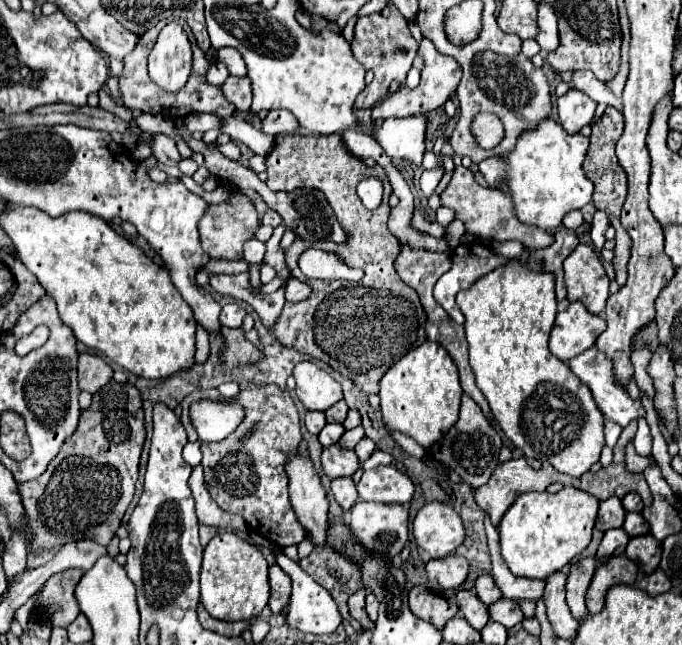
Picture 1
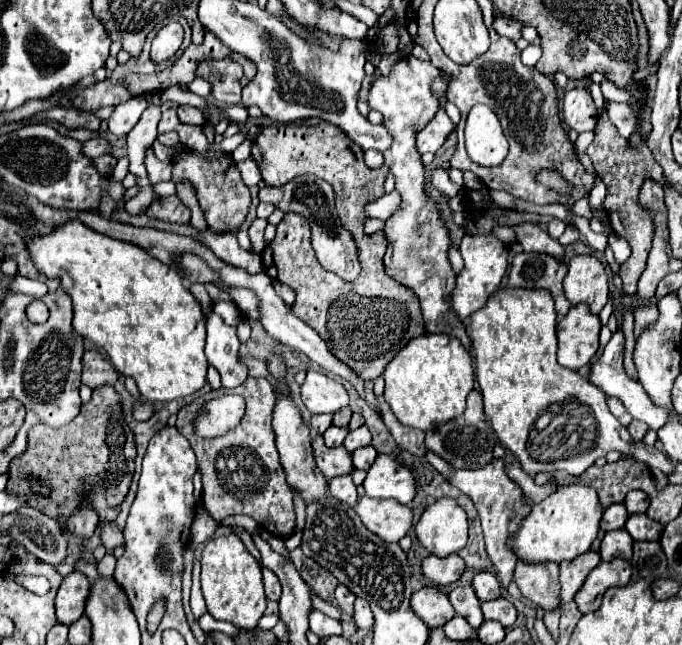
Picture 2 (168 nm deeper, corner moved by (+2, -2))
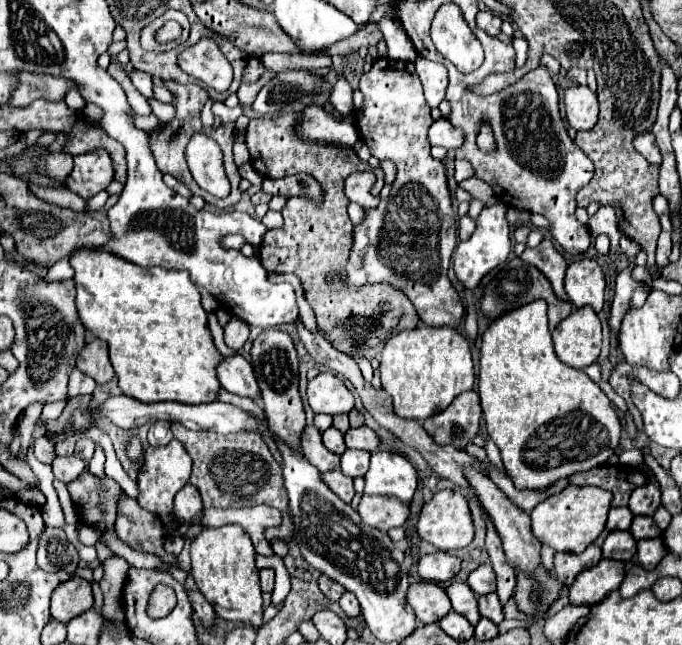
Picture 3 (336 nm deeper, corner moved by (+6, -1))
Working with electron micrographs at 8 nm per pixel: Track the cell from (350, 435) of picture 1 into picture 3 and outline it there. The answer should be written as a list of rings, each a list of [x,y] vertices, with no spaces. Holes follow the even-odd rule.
[[[361,426],[361,428],[351,428],[345,434],[345,444],[347,444],[347,448],[359,448],[359,450],[375,452],[379,448],[381,440],[369,426]]]

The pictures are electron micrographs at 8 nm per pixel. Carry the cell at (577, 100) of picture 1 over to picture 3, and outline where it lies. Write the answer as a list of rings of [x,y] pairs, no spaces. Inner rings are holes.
[[[571,86],[565,90],[565,110],[569,126],[575,130],[591,130],[599,114],[597,94],[587,86]]]

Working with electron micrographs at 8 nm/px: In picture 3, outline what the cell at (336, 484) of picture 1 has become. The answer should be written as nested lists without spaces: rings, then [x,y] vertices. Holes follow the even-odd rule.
[[[333,470],[333,472],[325,472],[321,474],[321,478],[325,480],[325,484],[343,500],[343,502],[351,502],[351,498],[355,496],[353,492],[353,478],[345,476],[341,470]]]

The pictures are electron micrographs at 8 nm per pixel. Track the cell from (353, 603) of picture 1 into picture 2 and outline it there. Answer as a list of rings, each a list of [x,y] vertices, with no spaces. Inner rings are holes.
[[[337,587],[335,589],[335,597],[337,597],[337,603],[339,603],[339,609],[347,615],[353,615],[353,603],[355,603],[355,595],[345,587]]]

